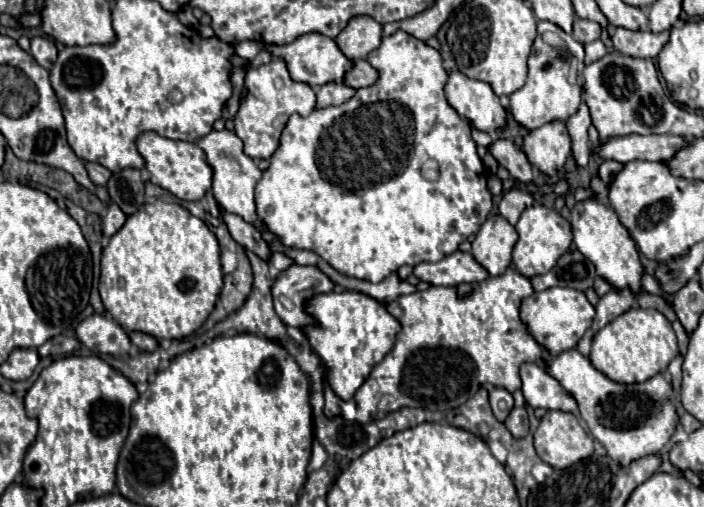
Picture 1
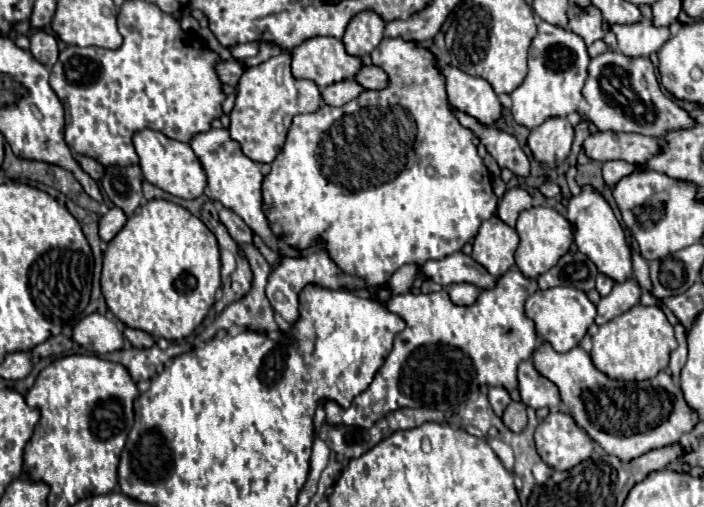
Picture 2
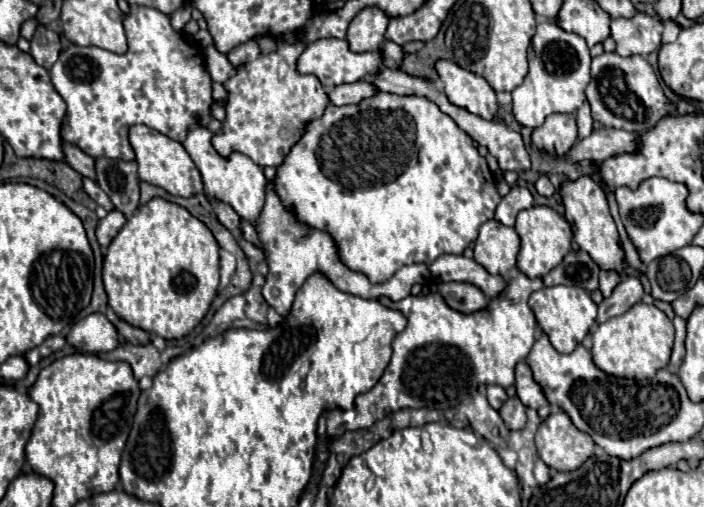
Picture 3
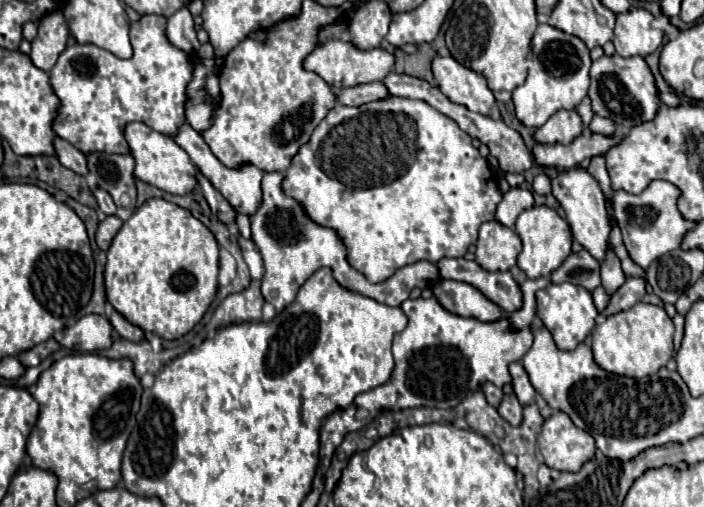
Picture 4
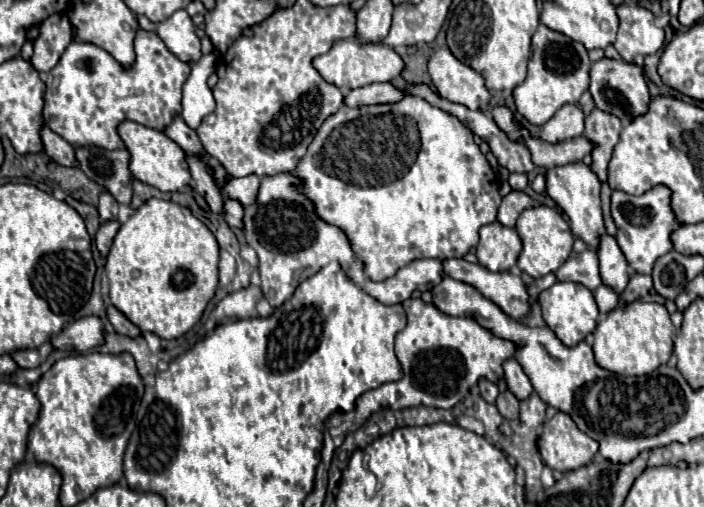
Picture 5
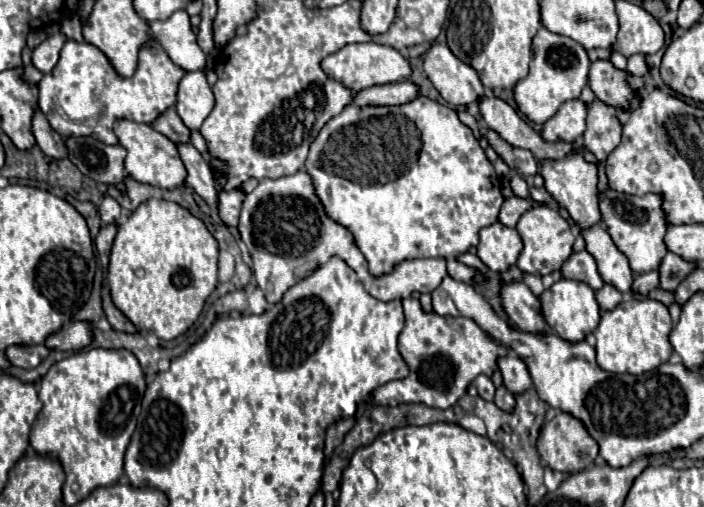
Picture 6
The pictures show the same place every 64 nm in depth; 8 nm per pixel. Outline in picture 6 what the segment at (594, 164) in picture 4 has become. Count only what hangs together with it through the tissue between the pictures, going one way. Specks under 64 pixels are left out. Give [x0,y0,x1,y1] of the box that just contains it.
[582,100,622,164]

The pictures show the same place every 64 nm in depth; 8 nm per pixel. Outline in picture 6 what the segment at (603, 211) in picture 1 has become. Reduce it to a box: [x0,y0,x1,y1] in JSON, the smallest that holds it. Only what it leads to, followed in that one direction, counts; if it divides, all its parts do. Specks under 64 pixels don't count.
[540,152,602,230]

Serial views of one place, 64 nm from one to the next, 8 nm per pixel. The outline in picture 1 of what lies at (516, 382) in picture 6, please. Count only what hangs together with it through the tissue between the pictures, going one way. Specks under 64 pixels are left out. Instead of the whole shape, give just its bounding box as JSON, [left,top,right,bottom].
[520,364,578,416]

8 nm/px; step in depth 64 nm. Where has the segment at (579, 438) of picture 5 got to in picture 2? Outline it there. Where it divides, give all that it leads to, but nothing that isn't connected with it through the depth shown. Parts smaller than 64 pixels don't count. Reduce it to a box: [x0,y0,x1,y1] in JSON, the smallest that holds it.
[534,412,592,470]

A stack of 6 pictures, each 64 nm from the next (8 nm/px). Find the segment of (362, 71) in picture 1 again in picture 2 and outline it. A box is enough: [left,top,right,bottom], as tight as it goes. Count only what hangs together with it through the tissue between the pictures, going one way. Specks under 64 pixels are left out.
[354,58,388,90]

